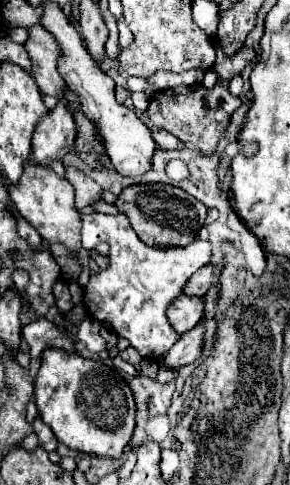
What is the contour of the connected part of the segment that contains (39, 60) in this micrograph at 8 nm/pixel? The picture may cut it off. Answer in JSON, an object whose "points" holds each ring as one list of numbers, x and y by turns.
{"points":[[30,26,24,48,32,60,30,74,34,76,42,94,50,94,50,96,56,96,58,100,64,100,62,90,66,90,66,82,56,70,60,48,54,36,46,32,42,26]]}

